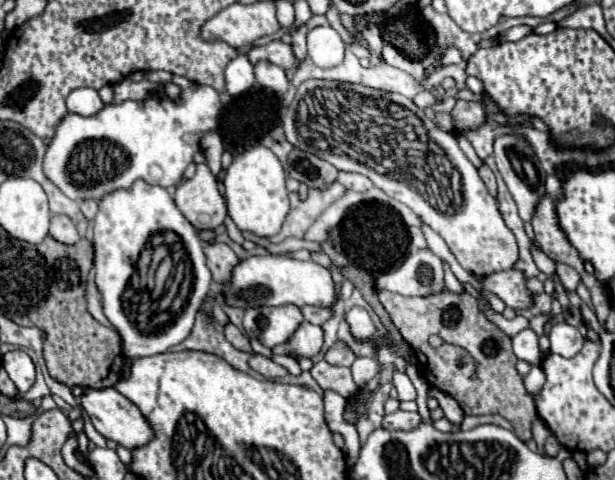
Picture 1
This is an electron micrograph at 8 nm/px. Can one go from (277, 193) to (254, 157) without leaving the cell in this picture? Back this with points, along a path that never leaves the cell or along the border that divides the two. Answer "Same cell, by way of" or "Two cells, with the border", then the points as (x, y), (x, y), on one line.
Same cell, by way of (280, 189)

